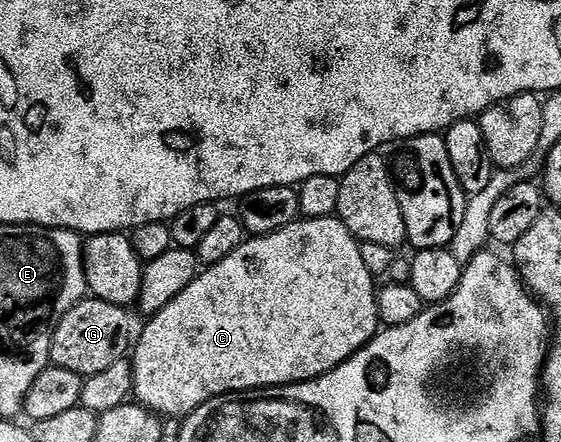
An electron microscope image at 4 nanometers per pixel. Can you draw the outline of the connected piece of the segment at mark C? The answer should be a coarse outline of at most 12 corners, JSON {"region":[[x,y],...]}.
{"region":[[336,216],[252,236],[139,333],[186,418],[316,380],[382,328]]}

